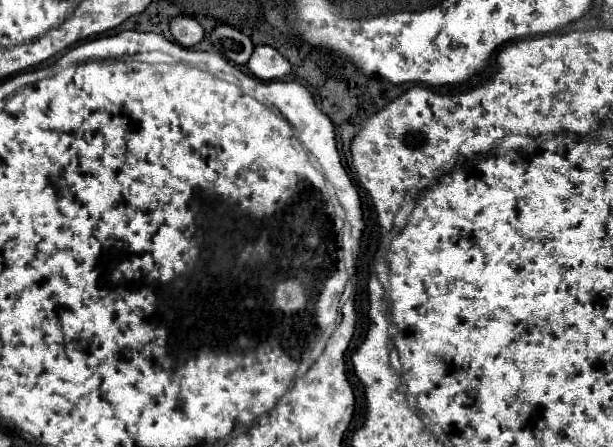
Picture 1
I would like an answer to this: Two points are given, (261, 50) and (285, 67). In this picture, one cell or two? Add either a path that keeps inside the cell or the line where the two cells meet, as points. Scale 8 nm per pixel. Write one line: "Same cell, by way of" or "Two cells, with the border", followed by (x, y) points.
Same cell, by way of (276, 70)

